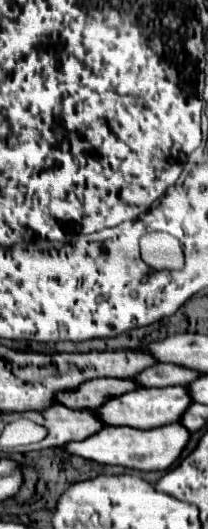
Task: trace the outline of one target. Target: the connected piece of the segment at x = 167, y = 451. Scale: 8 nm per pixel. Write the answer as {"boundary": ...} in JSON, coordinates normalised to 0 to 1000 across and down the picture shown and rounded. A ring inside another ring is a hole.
{"boundary":[[[798,802],[731,813],[654,813],[654,809],[481,809],[452,824],[423,824],[385,836],[337,836],[308,843],[308,851],[346,862],[385,862],[413,870],[452,870],[471,877],[538,877],[538,881],[606,881],[683,892],[731,888],[798,888],[817,885],[865,854],[885,851],[894,836],[913,828],[913,817],[865,802]]]}

